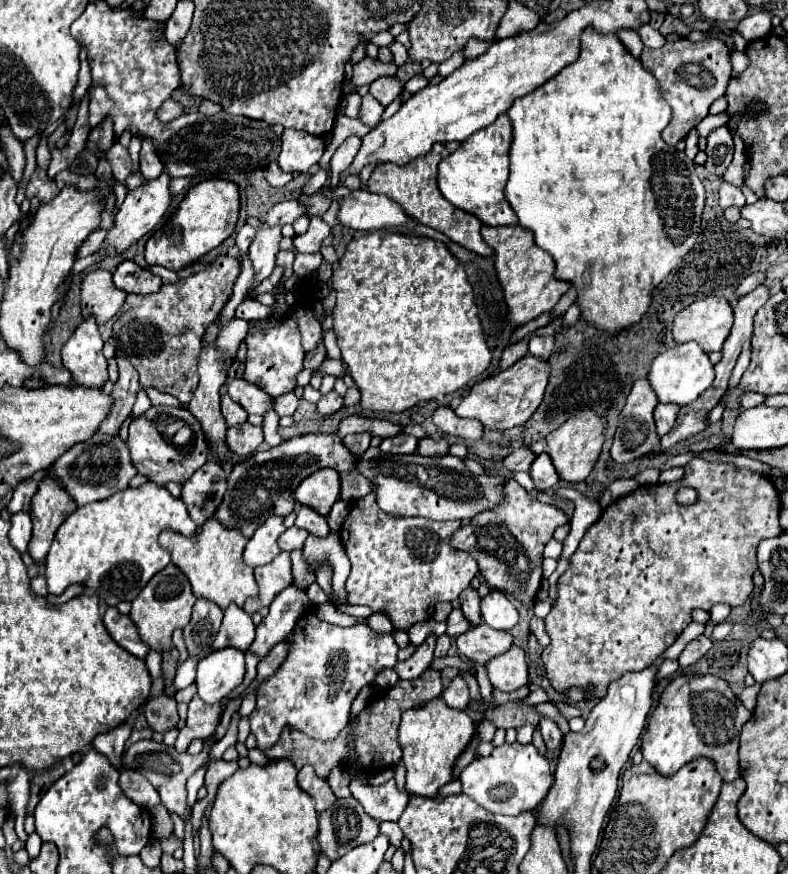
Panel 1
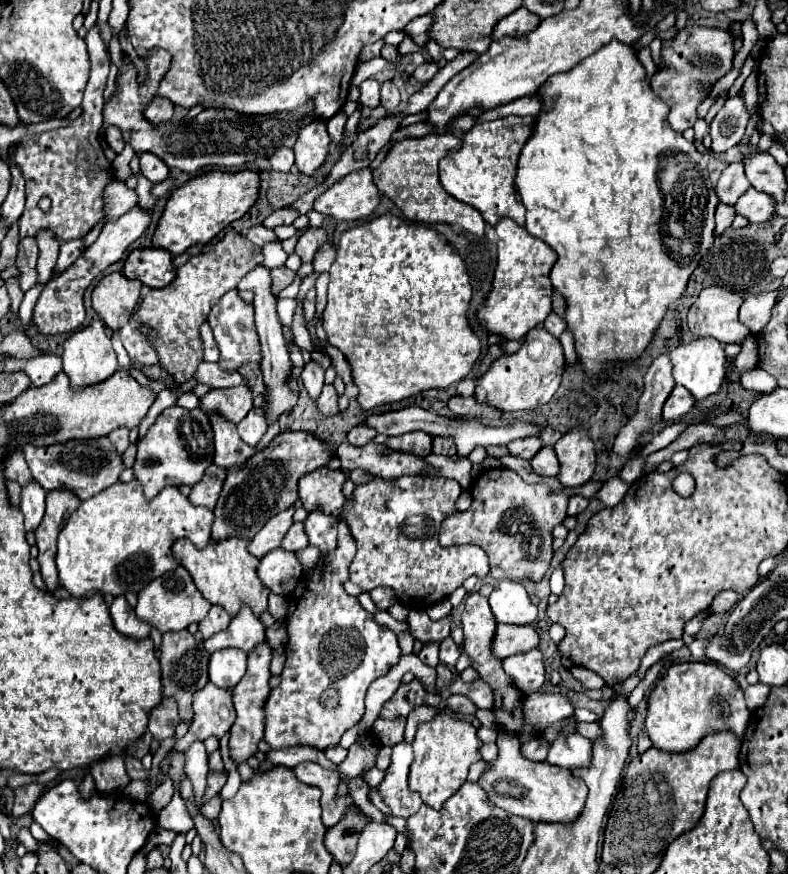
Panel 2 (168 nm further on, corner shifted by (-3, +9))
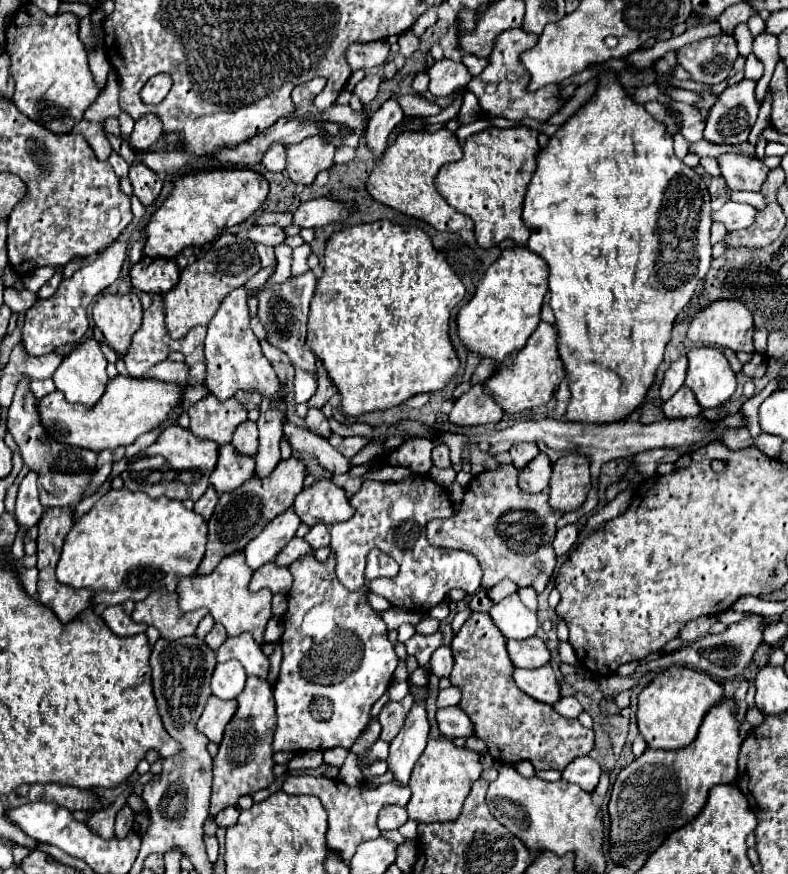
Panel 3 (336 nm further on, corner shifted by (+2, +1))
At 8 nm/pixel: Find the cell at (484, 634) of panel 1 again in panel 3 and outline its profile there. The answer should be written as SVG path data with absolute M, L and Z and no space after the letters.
M536 636L526 640L506 640L506 648L516 668L538 668L548 664L550 660L550 652L546 644Z

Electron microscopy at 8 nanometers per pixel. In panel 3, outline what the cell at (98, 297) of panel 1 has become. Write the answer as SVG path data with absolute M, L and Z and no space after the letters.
M136 292L100 294L92 310L92 320L102 330L108 346L124 354L132 334L142 324L142 304Z

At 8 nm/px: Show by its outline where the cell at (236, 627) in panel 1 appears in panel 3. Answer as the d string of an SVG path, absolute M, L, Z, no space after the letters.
M240 634L240 636L228 636L226 642L222 642L222 646L216 650L216 658L218 662L224 660L238 660L244 670L252 676L258 678L266 678L270 662L262 652L262 646L252 638L252 634Z

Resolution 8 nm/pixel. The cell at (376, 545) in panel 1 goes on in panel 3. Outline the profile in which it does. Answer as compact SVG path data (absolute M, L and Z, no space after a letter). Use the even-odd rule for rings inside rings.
M412 474L400 482L364 480L362 488L350 498L350 506L356 510L354 516L330 526L330 546L336 552L336 576L350 592L374 592L384 596L392 606L428 612L436 604L444 602L452 588L462 588L468 594L474 594L480 588L482 568L472 554L450 552L428 544L426 524L434 516L452 516L454 508L446 496L446 488L422 476L426 474ZM374 548L386 552L400 564L398 576L378 580L364 578L366 556Z

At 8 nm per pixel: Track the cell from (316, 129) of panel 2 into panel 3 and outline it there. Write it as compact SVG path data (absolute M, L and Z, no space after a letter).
M310 136L288 146L286 154L286 172L296 184L312 184L320 170L328 170L334 164L334 146L320 136Z

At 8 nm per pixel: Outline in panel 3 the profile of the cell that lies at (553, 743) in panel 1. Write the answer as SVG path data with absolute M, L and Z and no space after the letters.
M578 756L562 770L562 778L582 786L586 792L592 792L598 784L600 772L602 770L596 760L592 760L590 756Z

